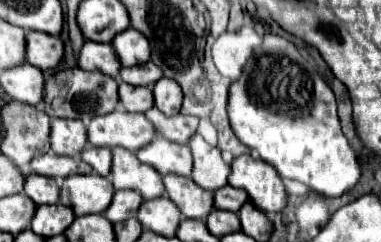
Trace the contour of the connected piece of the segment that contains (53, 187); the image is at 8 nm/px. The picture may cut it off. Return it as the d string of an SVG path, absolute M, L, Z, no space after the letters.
M30 174L26 178L26 184L24 184L24 192L38 204L56 204L58 198L60 198L60 188L56 184L54 178L48 178L48 176L36 176L36 174Z

